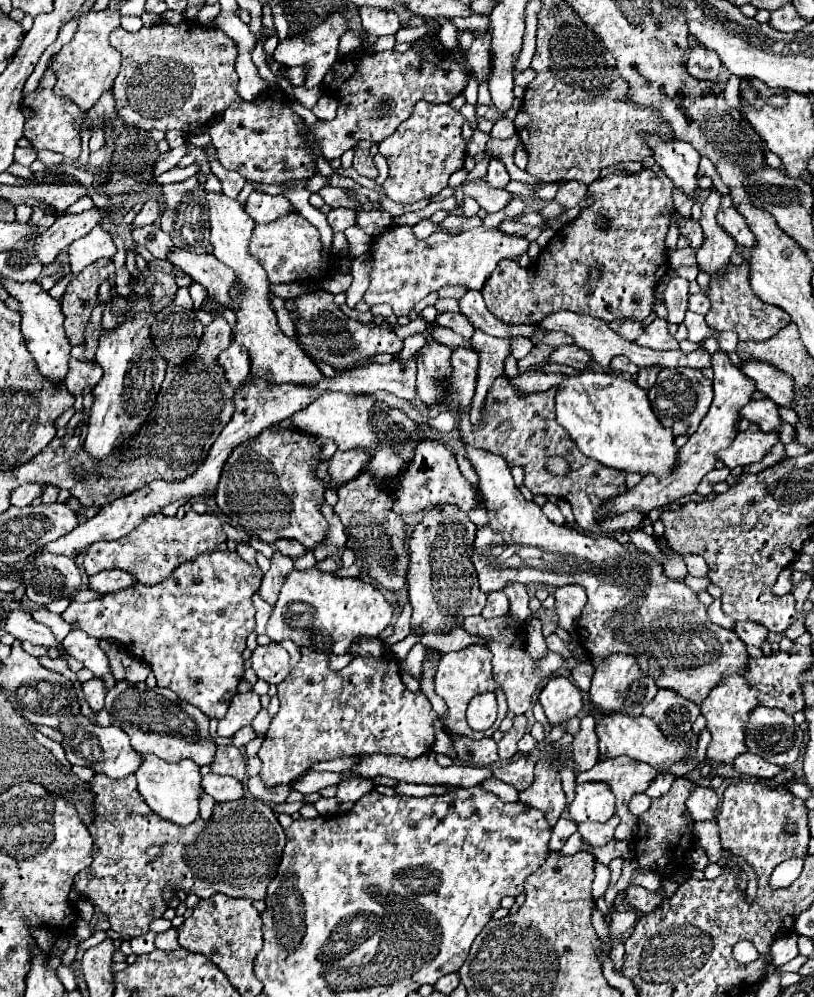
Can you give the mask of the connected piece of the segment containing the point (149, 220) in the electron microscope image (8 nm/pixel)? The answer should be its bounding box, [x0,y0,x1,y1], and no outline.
[131,200,161,228]

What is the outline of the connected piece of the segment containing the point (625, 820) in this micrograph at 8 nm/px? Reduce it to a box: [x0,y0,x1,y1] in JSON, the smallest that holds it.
[575,758,655,838]

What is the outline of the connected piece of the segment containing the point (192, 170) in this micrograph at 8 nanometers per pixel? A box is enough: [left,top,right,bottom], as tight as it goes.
[155,163,199,185]

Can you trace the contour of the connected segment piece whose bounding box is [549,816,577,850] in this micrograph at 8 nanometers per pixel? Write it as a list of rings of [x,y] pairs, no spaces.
[[[559,818],[557,824],[553,826],[553,834],[551,834],[551,840],[549,840],[549,850],[561,850],[565,840],[577,830],[577,824],[571,822],[569,818]]]

